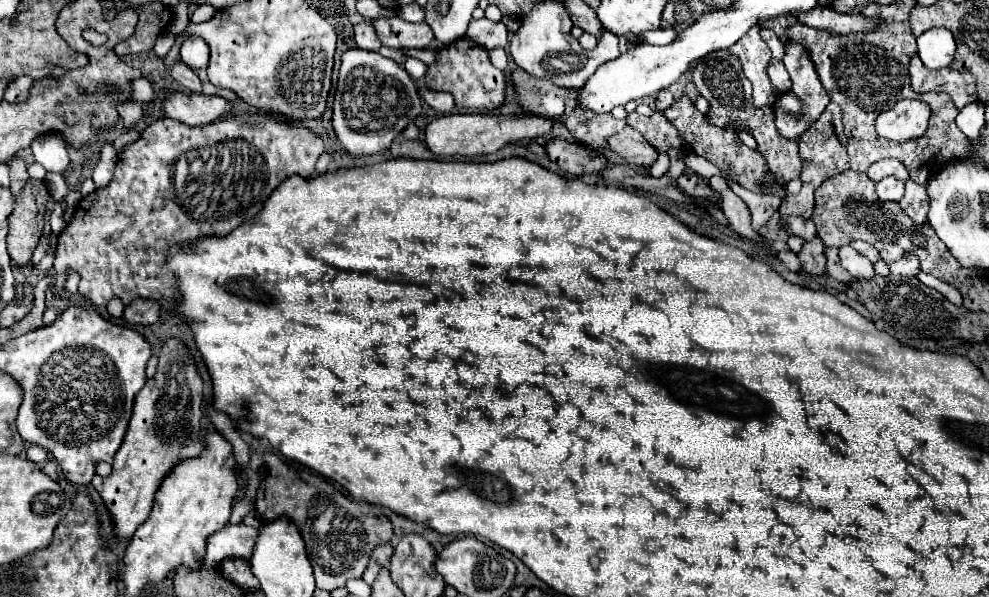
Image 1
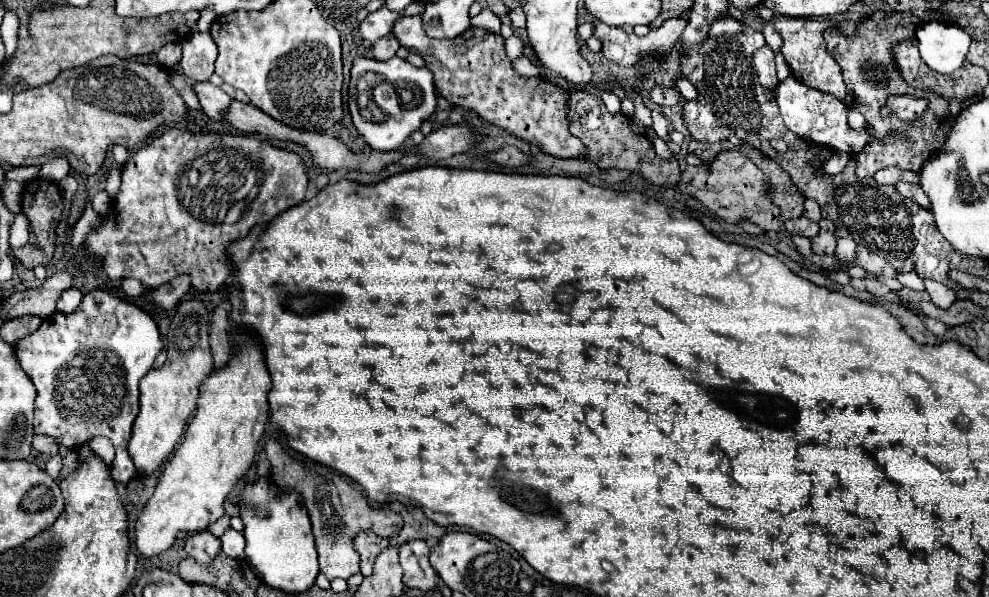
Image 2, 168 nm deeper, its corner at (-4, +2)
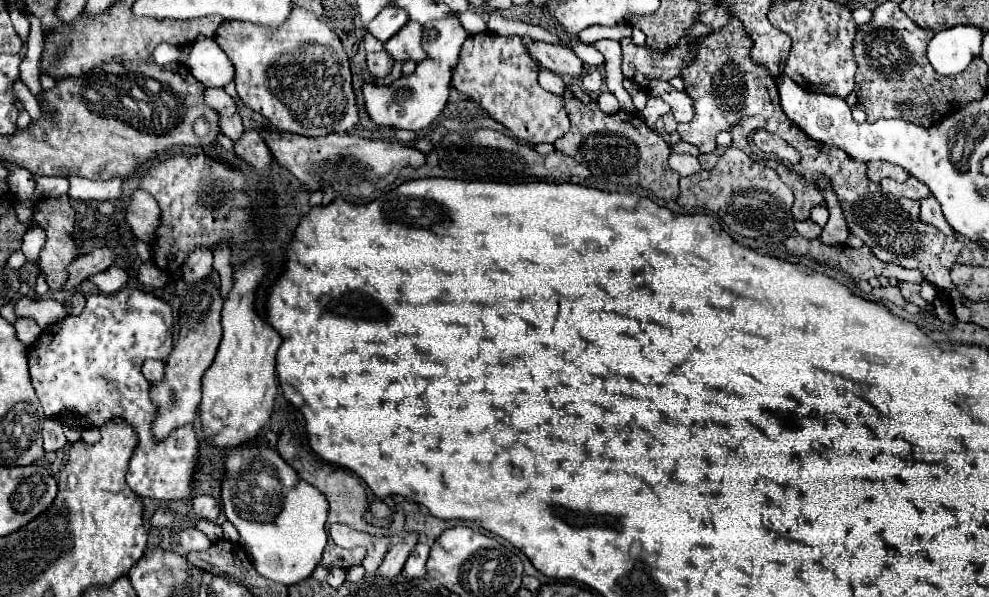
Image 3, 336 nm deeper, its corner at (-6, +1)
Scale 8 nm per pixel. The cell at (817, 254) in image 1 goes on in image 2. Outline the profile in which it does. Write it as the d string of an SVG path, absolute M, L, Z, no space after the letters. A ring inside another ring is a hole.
M821 220L819 226L821 226L819 234L815 238L811 238L813 252L819 254L819 256L823 256L823 254L833 256L835 254L835 242L837 242L837 238L833 234L835 232L835 226L831 222L827 222L827 220Z

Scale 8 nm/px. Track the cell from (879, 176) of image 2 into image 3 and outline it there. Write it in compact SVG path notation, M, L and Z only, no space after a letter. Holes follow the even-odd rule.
M909 177L905 183L893 183L891 179L883 179L881 187L883 187L883 191L887 191L891 195L907 197L907 199L917 199L917 201L925 199L927 195L931 195L929 187L923 185L919 179L913 179L913 177Z

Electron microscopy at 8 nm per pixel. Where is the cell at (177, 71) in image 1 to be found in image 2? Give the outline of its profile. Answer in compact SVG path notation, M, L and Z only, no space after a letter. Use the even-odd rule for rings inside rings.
M193 82L193 90L201 102L203 112L217 122L223 122L223 112L227 110L227 106L231 104L231 98L217 86L213 86L211 82Z

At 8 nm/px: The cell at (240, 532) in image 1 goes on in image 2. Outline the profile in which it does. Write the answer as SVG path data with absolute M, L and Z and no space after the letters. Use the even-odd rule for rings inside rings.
M199 532L187 538L185 552L199 564L211 564L221 554L221 540L211 532Z

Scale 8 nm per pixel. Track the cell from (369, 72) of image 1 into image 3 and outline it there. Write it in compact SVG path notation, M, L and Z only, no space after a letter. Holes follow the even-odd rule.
M445 17L439 21L425 23L422 46L427 57L421 63L417 63L417 69L413 75L395 79L391 87L385 87L379 83L363 85L365 107L371 119L379 127L393 127L393 129L407 129L407 131L419 131L429 127L431 121L443 111L449 99L451 71L459 61L459 51L465 39L467 39L467 33L455 17Z

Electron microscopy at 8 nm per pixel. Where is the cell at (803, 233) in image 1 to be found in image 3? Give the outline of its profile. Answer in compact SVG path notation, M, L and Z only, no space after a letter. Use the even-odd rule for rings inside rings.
M807 219L807 221L795 221L795 229L805 239L817 239L821 235L821 227L817 223L813 223L811 219Z

